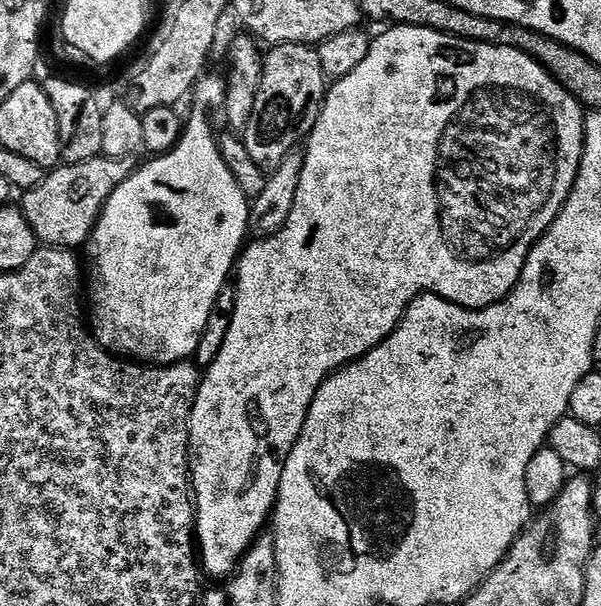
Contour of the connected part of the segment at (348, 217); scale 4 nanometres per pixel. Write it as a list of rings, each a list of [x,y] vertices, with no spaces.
[[[391,24],[390,29],[383,31],[379,37],[375,36],[370,43],[368,59],[352,71],[352,75],[344,75],[344,79],[333,82],[326,90],[326,101],[322,104],[320,115],[316,119],[314,129],[310,136],[304,141],[303,171],[300,174],[300,185],[297,188],[295,203],[292,206],[291,214],[281,230],[263,236],[261,239],[254,239],[243,248],[236,262],[236,278],[238,285],[234,289],[234,304],[230,313],[230,326],[228,335],[224,339],[224,347],[220,347],[220,355],[210,365],[205,366],[198,382],[198,394],[194,400],[194,409],[190,412],[190,476],[192,478],[192,492],[194,495],[194,531],[196,534],[196,549],[200,554],[200,565],[204,570],[205,576],[229,578],[238,567],[238,560],[248,551],[248,547],[267,528],[271,520],[274,507],[278,503],[278,488],[280,487],[280,475],[284,471],[284,463],[288,455],[292,455],[292,447],[296,447],[296,439],[300,439],[300,431],[306,422],[306,413],[310,409],[312,399],[316,391],[329,378],[331,373],[342,368],[343,365],[351,365],[356,359],[360,359],[368,351],[375,349],[388,335],[392,335],[395,327],[402,322],[406,315],[406,308],[421,293],[438,293],[444,299],[456,303],[465,309],[483,309],[489,305],[495,305],[502,301],[516,287],[516,283],[522,274],[522,268],[526,265],[526,257],[530,253],[530,248],[536,244],[546,233],[546,229],[556,219],[556,215],[564,207],[568,195],[574,186],[574,180],[578,174],[578,168],[582,162],[582,150],[584,148],[584,106],[574,98],[565,87],[556,80],[549,70],[537,61],[535,57],[530,57],[524,51],[512,47],[511,45],[494,45],[484,41],[469,41],[463,37],[453,37],[447,33],[441,33],[428,27],[416,27],[415,25],[395,25]]]

